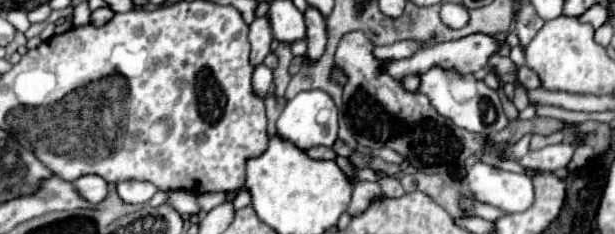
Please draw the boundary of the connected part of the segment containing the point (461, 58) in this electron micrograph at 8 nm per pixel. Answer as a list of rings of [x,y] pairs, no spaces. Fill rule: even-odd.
[[[473,32],[465,38],[459,40],[449,40],[449,42],[439,42],[439,44],[431,44],[427,48],[421,48],[415,56],[405,58],[405,60],[395,60],[391,64],[387,64],[387,72],[401,80],[409,74],[417,74],[417,72],[429,72],[429,68],[433,68],[433,64],[441,64],[441,68],[461,68],[461,72],[477,72],[481,68],[485,68],[485,56],[489,56],[489,52],[497,52],[499,50],[499,42],[493,34],[485,34],[485,32]]]

